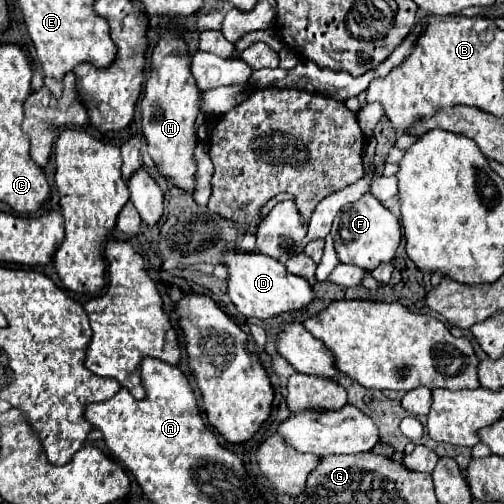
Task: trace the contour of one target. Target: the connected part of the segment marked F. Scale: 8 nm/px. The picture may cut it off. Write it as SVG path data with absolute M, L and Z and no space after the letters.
M366 192L360 200L344 206L336 214L330 234L334 238L340 262L354 264L364 270L374 270L378 264L390 262L402 240L400 220L372 192Z

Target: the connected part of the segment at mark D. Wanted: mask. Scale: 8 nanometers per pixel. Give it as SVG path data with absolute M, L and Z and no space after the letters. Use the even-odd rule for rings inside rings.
M224 250L222 252L224 264L228 268L228 296L232 304L244 316L254 316L260 320L272 318L282 312L304 308L312 302L312 288L306 278L294 276L286 270L284 264L278 260L258 254L258 252L244 252L244 250Z

